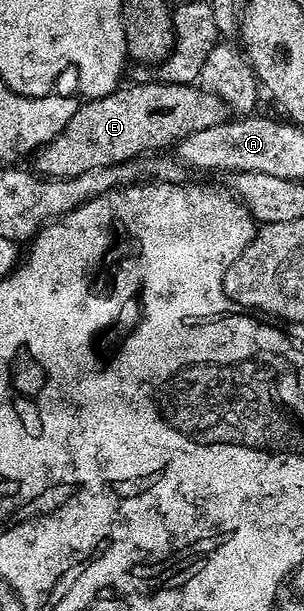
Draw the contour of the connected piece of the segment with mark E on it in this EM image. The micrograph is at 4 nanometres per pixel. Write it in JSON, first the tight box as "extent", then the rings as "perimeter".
{"extent":[34,82,229,178],"perimeter":[[[140,82],[137,86],[121,85],[113,94],[101,98],[90,98],[77,105],[74,116],[70,116],[70,124],[62,128],[62,132],[51,142],[37,150],[34,155],[37,175],[46,178],[73,178],[82,176],[82,172],[92,172],[107,166],[123,166],[131,163],[139,154],[148,154],[151,150],[160,150],[163,146],[175,147],[186,136],[194,132],[202,132],[202,128],[214,128],[218,124],[229,121],[228,105],[210,90],[187,82]]]}

